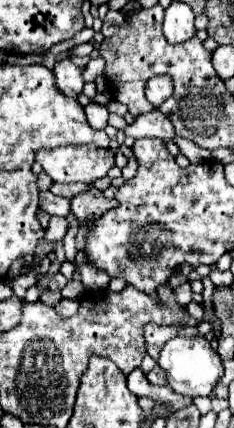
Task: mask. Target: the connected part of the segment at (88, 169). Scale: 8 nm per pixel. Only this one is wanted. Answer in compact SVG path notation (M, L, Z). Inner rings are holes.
M68 145L58 149L40 149L36 161L54 183L88 183L104 177L114 165L110 149L98 149L96 145Z

